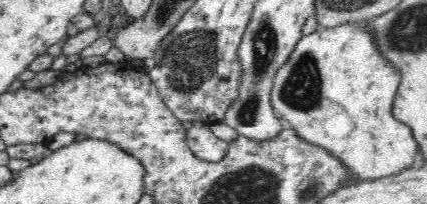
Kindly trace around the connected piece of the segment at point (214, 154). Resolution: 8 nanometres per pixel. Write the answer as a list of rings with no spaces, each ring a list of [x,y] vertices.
[[[209,125],[187,126],[184,136],[192,154],[203,160],[213,160],[214,162],[221,159],[229,145],[226,141],[217,138],[209,129]]]

